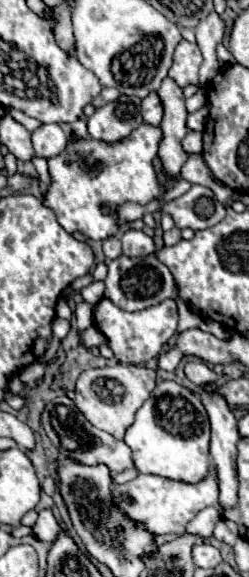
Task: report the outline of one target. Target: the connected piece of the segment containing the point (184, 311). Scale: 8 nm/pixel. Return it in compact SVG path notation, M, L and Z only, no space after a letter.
M177 298L177 306L179 306L179 328L177 328L177 334L185 332L189 328L197 328L199 322L201 322L201 318L195 316L195 314L191 314L189 306L183 300L179 300L179 298Z

